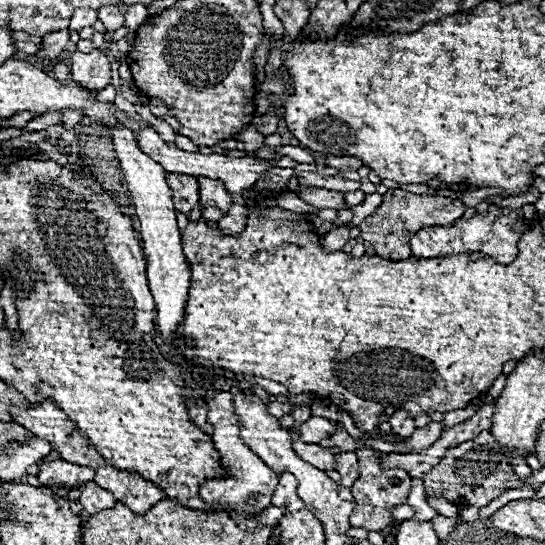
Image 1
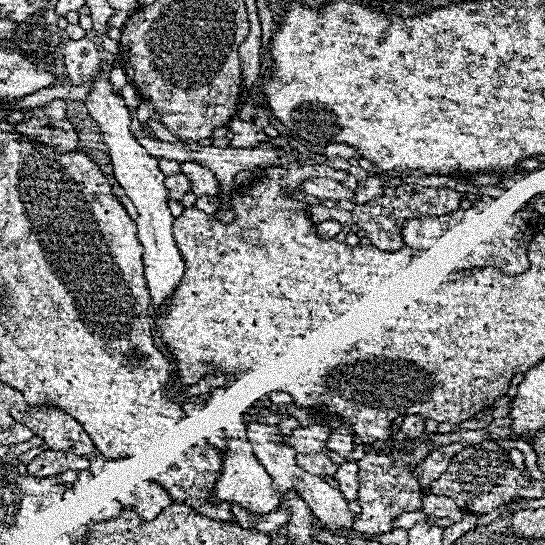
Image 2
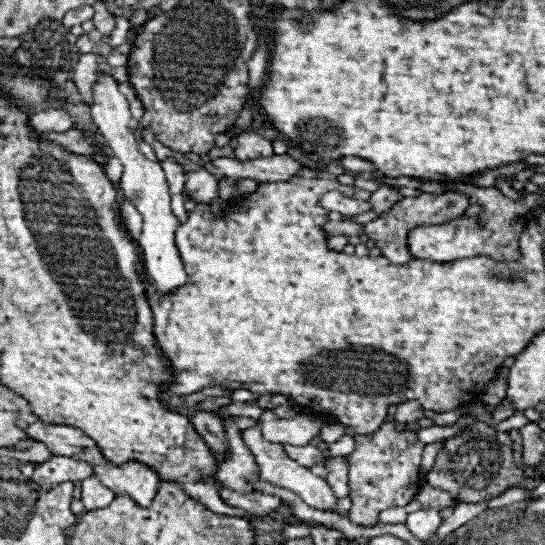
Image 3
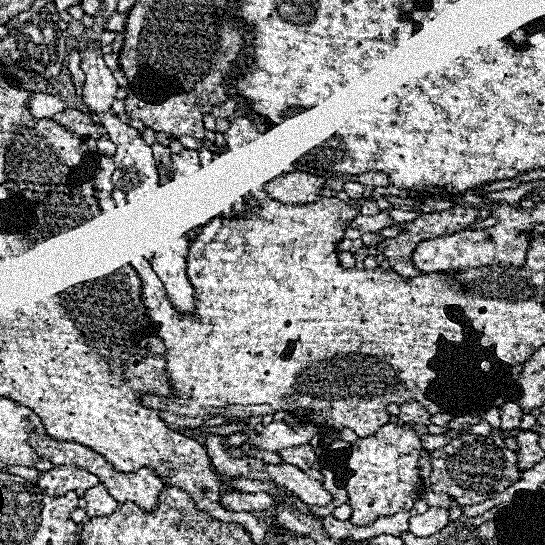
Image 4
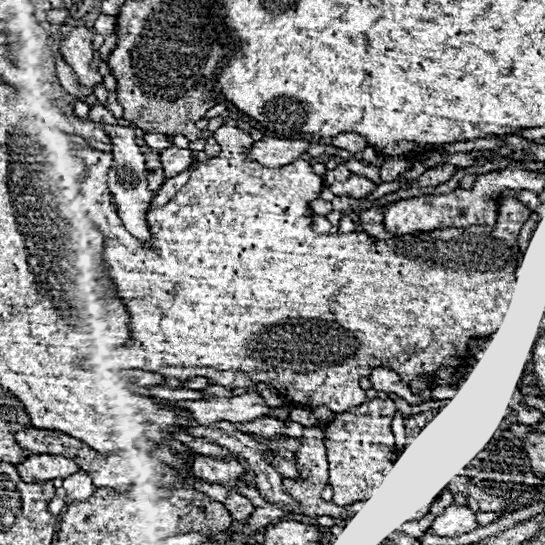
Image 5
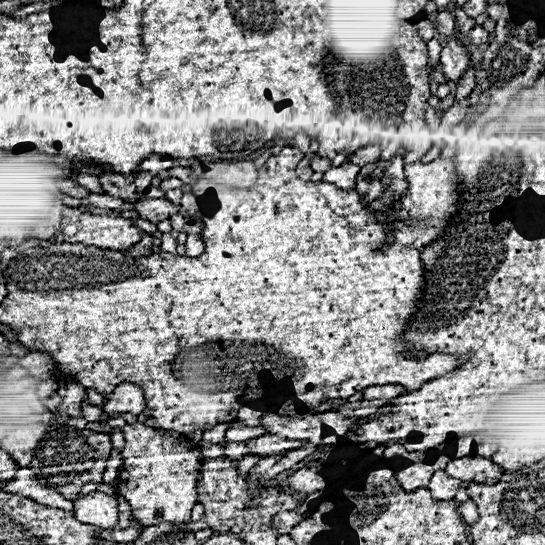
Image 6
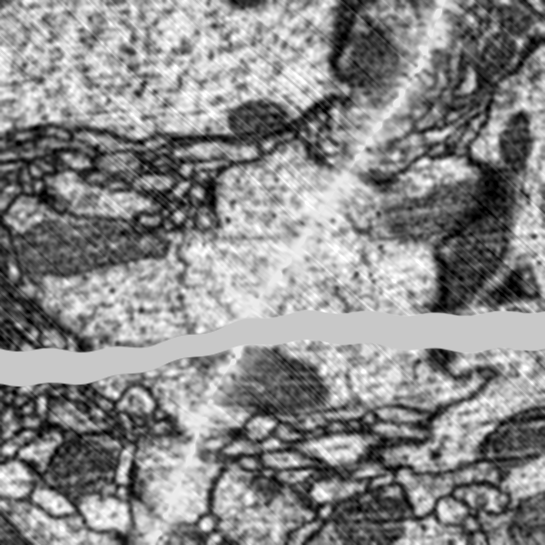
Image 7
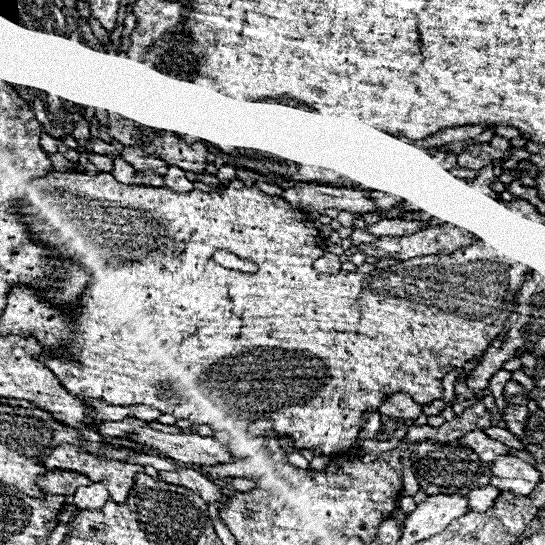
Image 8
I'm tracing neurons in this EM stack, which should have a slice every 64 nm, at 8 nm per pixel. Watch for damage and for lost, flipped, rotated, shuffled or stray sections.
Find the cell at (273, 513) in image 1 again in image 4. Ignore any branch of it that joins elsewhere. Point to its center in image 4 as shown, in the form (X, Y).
(233, 501)

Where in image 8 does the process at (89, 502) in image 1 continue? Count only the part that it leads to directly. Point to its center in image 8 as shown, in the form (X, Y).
(93, 497)

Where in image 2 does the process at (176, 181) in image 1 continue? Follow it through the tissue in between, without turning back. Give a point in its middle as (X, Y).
(178, 185)

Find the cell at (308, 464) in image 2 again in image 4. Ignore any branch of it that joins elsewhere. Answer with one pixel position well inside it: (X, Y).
(304, 457)

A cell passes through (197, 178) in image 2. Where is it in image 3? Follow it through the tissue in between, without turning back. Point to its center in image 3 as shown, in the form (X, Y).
(202, 187)

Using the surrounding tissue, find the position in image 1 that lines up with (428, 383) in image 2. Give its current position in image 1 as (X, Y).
(419, 371)

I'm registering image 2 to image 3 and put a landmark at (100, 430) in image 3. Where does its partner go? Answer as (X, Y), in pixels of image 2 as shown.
(95, 423)

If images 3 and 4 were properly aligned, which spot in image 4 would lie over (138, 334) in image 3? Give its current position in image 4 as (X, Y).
(152, 361)

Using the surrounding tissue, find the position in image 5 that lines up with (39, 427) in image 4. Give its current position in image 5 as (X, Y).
(19, 412)

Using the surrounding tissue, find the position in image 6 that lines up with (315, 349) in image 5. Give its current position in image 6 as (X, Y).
(197, 372)

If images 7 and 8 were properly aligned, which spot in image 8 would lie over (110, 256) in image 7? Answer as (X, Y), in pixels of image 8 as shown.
(423, 295)

